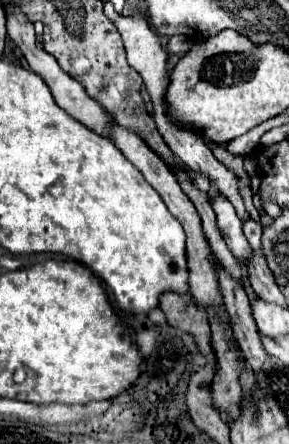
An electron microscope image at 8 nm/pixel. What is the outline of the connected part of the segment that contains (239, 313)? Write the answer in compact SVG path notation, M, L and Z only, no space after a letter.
M220 266L220 292L224 294L224 302L228 302L228 314L232 318L232 330L236 334L236 340L240 342L240 348L244 350L244 358L250 364L254 372L260 372L264 362L268 362L272 356L264 350L262 338L258 332L258 326L252 318L252 308L248 302L248 296L244 288L232 280Z

